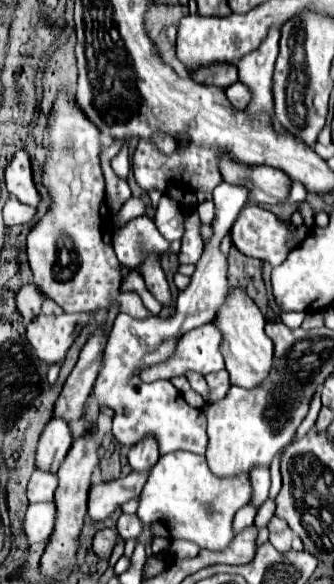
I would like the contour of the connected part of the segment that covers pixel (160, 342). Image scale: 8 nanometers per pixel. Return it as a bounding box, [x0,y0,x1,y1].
[85,183,247,455]

